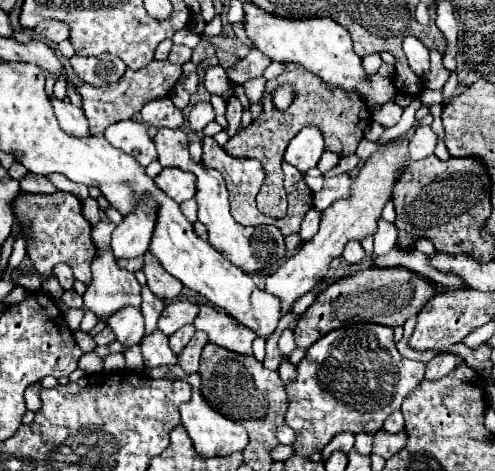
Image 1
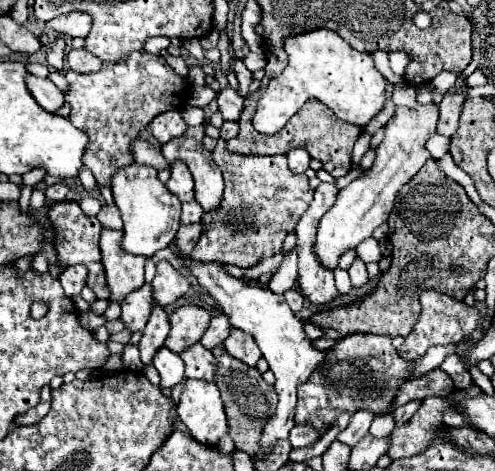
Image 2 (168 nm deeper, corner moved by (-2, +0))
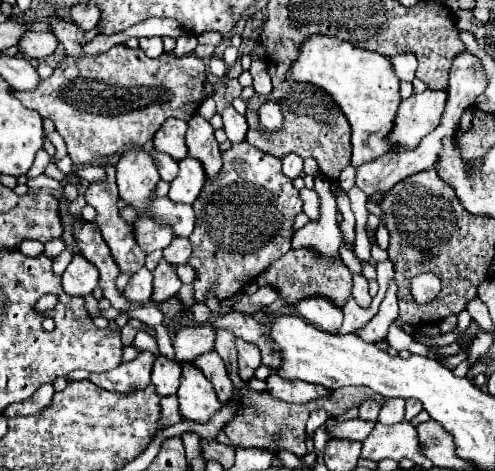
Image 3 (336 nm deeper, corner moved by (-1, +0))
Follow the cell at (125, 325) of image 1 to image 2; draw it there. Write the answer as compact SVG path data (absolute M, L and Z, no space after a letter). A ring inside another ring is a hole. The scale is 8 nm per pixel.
M145 283L141 289L133 291L123 303L121 303L121 321L131 331L143 331L147 325L147 317L151 315L153 297L151 297L151 285Z

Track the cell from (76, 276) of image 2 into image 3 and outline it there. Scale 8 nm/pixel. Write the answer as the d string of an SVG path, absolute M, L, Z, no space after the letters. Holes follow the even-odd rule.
M76 251L62 275L62 285L68 295L88 295L98 287L98 269Z

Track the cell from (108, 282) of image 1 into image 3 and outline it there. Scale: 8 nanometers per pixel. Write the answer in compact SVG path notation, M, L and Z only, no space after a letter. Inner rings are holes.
M104 165L104 171L106 171L106 179L98 181L98 183L90 183L84 197L86 197L86 203L96 209L96 225L98 225L104 241L108 243L108 247L112 251L112 257L118 263L120 271L136 273L138 269L144 267L146 253L142 253L142 249L134 243L134 225L120 217L120 211L118 211L120 197L118 197L118 189L116 189L116 167L114 165Z

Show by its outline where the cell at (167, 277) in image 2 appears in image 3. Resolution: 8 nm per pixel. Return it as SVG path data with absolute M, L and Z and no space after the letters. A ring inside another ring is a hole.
M162 259L158 263L158 267L154 269L154 291L152 291L152 301L160 303L160 301L166 301L170 299L174 293L178 293L182 287L178 275L176 275L176 269L166 261Z

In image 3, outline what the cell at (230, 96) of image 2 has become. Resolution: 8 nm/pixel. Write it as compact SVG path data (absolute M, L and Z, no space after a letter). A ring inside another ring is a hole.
M226 107L222 119L224 119L224 131L232 143L240 143L246 139L246 131L248 131L246 117L242 117L234 107Z

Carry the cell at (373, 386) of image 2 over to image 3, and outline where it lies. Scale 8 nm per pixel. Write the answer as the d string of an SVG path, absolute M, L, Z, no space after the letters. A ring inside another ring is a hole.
M272 373L266 379L266 391L286 403L308 403L320 397L326 397L330 391L320 387L320 385L310 385L310 383L294 383L286 381L284 377L278 377L278 373Z

